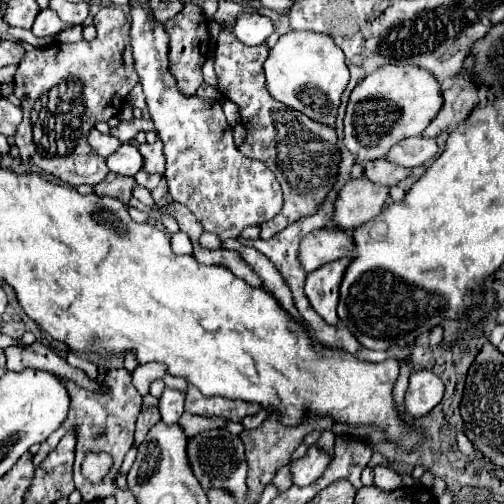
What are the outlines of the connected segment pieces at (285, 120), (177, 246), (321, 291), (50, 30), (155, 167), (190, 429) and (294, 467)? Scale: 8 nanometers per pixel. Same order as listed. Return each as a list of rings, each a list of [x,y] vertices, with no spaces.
[[[222,32],[216,44],[214,70],[218,76],[220,92],[238,106],[240,120],[246,128],[246,142],[240,152],[252,160],[262,160],[278,178],[284,192],[284,206],[266,224],[260,224],[260,238],[272,238],[276,232],[284,230],[288,224],[310,216],[316,206],[326,198],[328,190],[336,180],[336,170],[340,162],[340,150],[336,146],[334,128],[310,120],[306,114],[292,110],[270,96],[264,80],[264,60],[268,58],[268,46],[246,46],[238,44],[230,32]]]
[[[179,230],[171,238],[172,250],[178,255],[192,255],[193,247],[187,234]]]
[[[348,258],[334,260],[332,264],[324,264],[324,268],[318,268],[316,272],[306,276],[304,292],[310,300],[310,306],[328,322],[336,324],[336,304],[338,304],[338,288],[340,288],[340,276],[344,276],[344,268],[348,264]]]
[[[46,8],[46,10],[38,12],[38,16],[34,20],[34,26],[32,26],[32,32],[38,38],[44,38],[44,36],[52,36],[52,34],[60,32],[62,28],[64,28],[64,24],[60,24],[60,18],[56,16],[56,12]]]
[[[154,142],[154,144],[144,144],[138,146],[140,154],[142,154],[142,170],[148,174],[162,174],[164,172],[164,154],[162,154],[162,142]]]
[[[184,412],[182,418],[179,419],[178,424],[180,425],[180,428],[184,430],[186,437],[190,438],[190,436],[198,436],[200,432],[210,430],[210,428],[222,428],[222,426],[226,424],[226,420],[208,420],[208,418],[202,418],[202,416]]]
[[[310,446],[306,456],[290,462],[290,472],[292,472],[292,484],[294,486],[308,486],[316,478],[324,474],[324,468],[328,468],[330,458],[316,446]]]

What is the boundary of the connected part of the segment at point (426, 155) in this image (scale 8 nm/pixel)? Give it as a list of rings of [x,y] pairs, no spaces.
[[[416,136],[416,138],[408,138],[408,140],[392,146],[386,160],[392,164],[404,166],[404,168],[416,168],[416,166],[430,162],[436,156],[436,152],[438,152],[436,140]]]

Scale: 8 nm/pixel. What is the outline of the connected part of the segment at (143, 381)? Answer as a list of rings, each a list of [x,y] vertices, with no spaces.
[[[142,364],[138,366],[134,372],[132,372],[132,380],[134,380],[134,386],[136,390],[146,396],[148,390],[150,390],[150,384],[152,380],[158,380],[158,378],[164,378],[164,366],[162,364]]]

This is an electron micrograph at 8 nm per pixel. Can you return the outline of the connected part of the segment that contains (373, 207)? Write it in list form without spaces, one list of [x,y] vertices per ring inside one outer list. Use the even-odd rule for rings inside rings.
[[[358,178],[358,180],[350,180],[342,186],[342,190],[338,192],[336,196],[336,202],[334,202],[334,216],[332,216],[332,222],[336,228],[348,232],[352,228],[356,228],[356,224],[364,224],[368,222],[372,216],[378,216],[380,210],[384,208],[386,204],[386,198],[388,198],[388,188],[380,188],[378,184],[368,184],[366,180]]]

